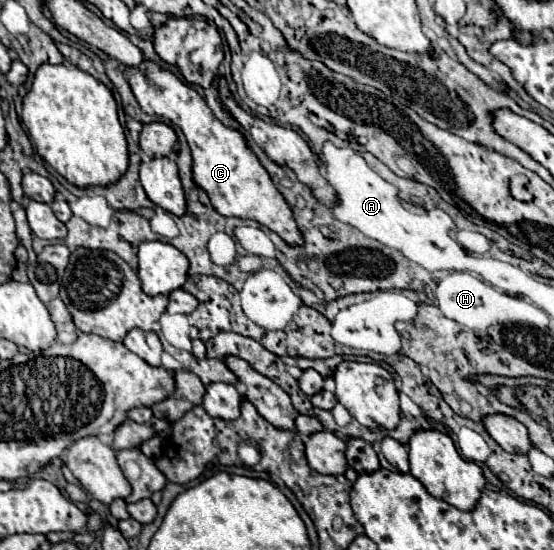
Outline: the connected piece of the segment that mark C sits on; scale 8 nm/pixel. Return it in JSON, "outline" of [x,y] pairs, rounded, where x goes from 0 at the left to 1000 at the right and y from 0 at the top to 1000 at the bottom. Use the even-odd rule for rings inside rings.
{"outline":[[[260,111],[253,122],[231,122],[224,129],[231,133],[231,147],[253,187],[253,198],[267,209],[289,209],[332,238],[350,289],[350,333],[372,347],[383,376],[397,391],[458,398],[502,424],[527,449],[542,449],[549,442],[523,373],[498,344],[484,311],[469,300],[466,285],[448,267],[444,249],[433,238],[394,220],[372,184],[343,155],[332,155],[314,133],[289,125],[282,115]]]}

